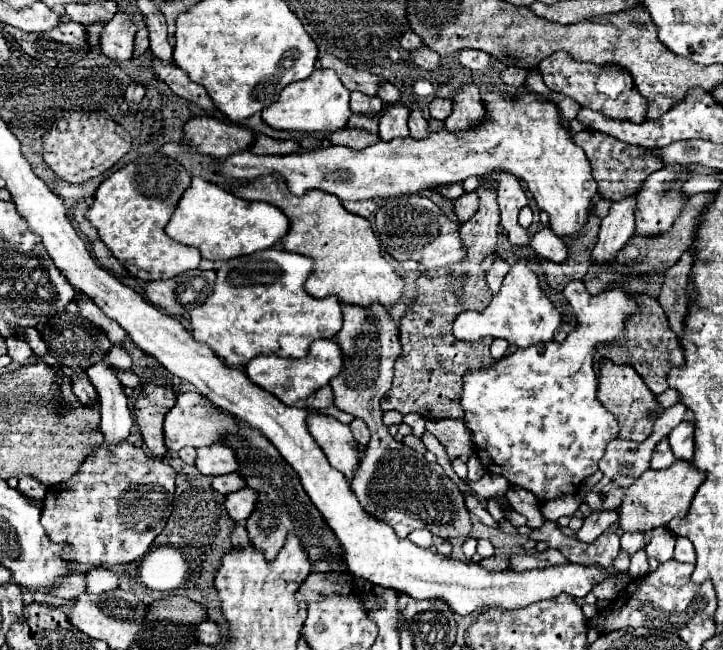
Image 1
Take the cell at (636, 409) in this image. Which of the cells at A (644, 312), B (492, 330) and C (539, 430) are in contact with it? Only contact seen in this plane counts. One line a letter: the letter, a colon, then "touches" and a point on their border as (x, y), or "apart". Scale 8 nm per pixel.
A: touches (635, 370)
B: apart
C: touches (606, 408)

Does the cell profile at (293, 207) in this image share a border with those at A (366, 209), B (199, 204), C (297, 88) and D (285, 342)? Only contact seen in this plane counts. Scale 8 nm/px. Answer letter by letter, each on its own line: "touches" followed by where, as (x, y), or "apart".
A: touches (352, 212)
B: touches (272, 205)
C: apart
D: touches (309, 275)

